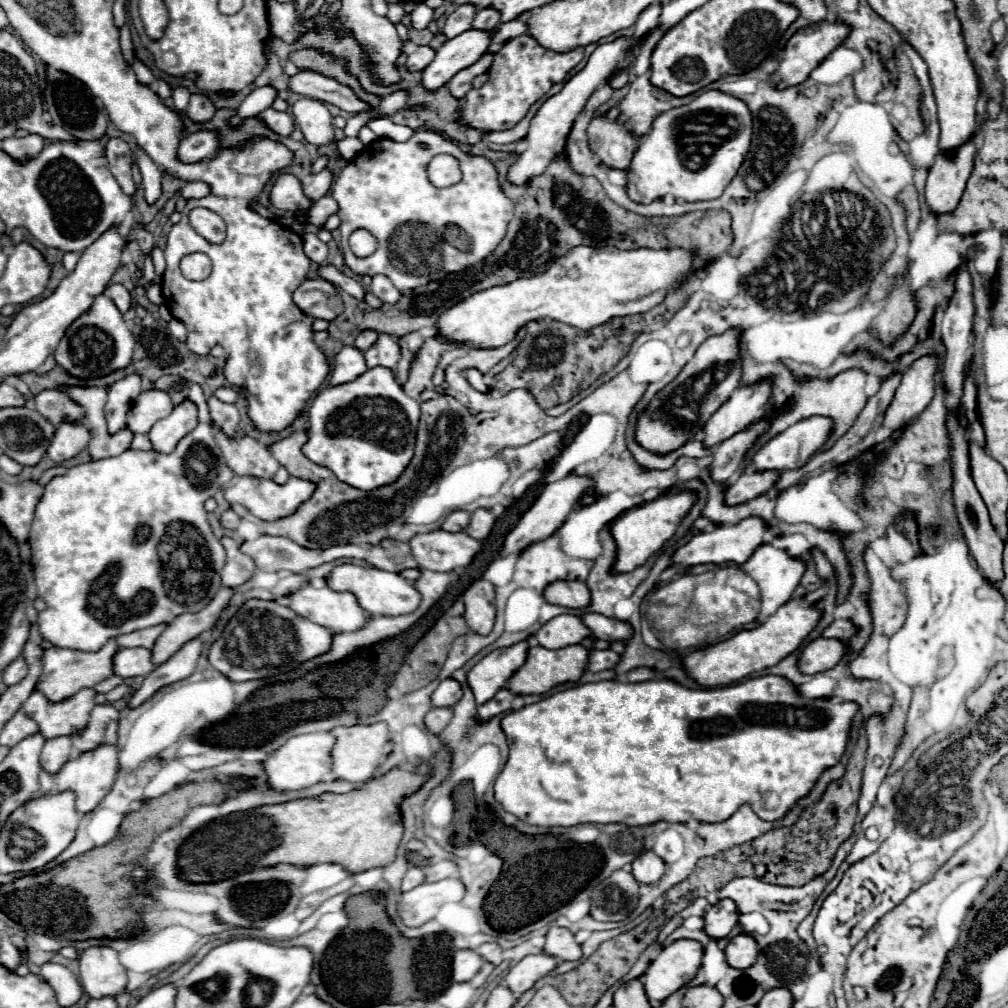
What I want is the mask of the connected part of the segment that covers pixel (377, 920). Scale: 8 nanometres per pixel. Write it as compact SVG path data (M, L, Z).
M374 892L350 896L346 902L350 924L336 936L322 958L322 978L338 1000L352 1006L374 1006L384 1000L432 998L452 982L450 936L406 938L386 912L386 898Z

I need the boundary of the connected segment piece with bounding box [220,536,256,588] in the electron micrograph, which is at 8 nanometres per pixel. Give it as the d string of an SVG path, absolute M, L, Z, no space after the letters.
M224 536L220 542L222 542L222 546L226 548L226 554L228 554L228 562L224 566L224 572L220 574L222 584L228 586L228 588L238 588L238 586L246 584L250 580L252 572L256 570L254 560L240 552L240 544L234 538Z

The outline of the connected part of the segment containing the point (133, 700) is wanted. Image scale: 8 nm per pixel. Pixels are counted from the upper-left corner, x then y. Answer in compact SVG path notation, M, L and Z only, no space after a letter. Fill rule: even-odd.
M192 638L190 642L186 642L170 660L166 660L162 666L158 666L154 672L150 672L144 678L142 686L130 696L128 706L136 708L142 702L150 700L160 688L188 678L196 670L194 664L198 662L200 654L202 654L202 640L200 638Z

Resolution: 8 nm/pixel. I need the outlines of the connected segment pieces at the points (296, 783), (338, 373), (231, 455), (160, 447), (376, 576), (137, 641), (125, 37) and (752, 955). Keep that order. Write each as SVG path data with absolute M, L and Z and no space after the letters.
M312 732L290 738L282 748L278 748L266 762L268 782L276 790L300 790L308 788L320 780L326 780L332 772L332 746L336 738L332 732Z
M344 346L340 350L340 354L336 356L330 384L344 384L348 380L354 380L358 374L362 374L366 370L368 370L368 366L364 360L364 352L358 350L356 346Z
M214 430L214 438L222 448L224 458L228 456L228 466L236 476L256 476L256 478L274 478L280 468L272 452L248 436L226 438L220 430Z
M184 398L180 404L174 406L170 416L162 418L152 426L148 436L156 452L168 454L176 448L180 438L184 438L188 432L196 428L196 424L198 424L198 406L190 398Z
M342 564L336 566L330 574L328 574L328 586L332 590L338 592L352 592L358 600L360 606L372 614L372 616L400 616L400 614L408 614L414 612L420 606L420 592L416 590L416 586L402 578L398 572L386 572L374 566L358 566L358 564Z
M158 624L158 626L152 626L152 628L144 628L144 630L136 630L136 632L130 632L130 634L122 634L122 636L116 638L116 642L118 642L120 648L136 648L136 646L152 648L156 638L160 636L160 632L164 628L166 628L164 624Z
M125 24L120 29L120 46L122 48L122 53L124 54L124 60L132 66L133 62L133 45L131 40L131 33L127 24Z
M738 934L734 938L730 938L728 946L726 946L726 960L732 968L744 970L748 966L752 966L756 962L758 956L758 944L752 936L748 934Z

